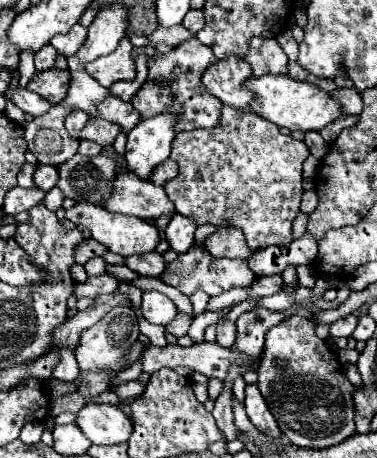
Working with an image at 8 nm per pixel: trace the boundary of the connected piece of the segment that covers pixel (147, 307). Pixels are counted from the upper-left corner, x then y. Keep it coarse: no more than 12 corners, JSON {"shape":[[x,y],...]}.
{"shape":[[158,291],[143,292],[144,319],[168,325],[176,305]]}

